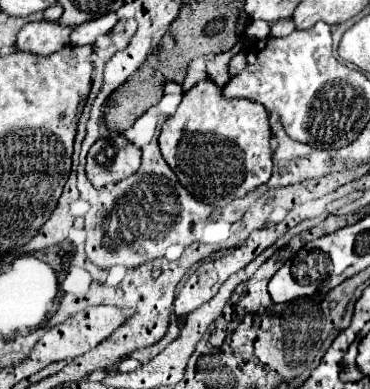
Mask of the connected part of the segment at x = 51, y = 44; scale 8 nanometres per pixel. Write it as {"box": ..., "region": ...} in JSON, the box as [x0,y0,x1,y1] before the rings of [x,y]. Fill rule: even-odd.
{"box":[16,21,74,55],"region":[[[36,21],[28,23],[16,39],[20,51],[30,51],[36,55],[50,55],[60,51],[70,43],[74,27],[60,27],[58,21]]]}

